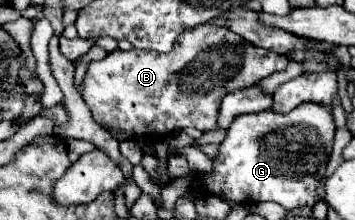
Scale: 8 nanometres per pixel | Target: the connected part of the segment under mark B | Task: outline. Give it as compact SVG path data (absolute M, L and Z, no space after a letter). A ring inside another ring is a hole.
M205 24L201 28L193 28L193 32L183 32L173 52L167 54L141 52L137 48L123 52L117 48L111 54L107 54L103 60L91 62L81 82L79 94L87 102L95 122L101 124L101 128L109 132L123 132L131 138L163 140L169 134L173 134L173 130L179 132L187 126L195 126L201 132L213 130L217 126L217 112L223 96L253 86L261 78L271 76L273 72L285 70L287 62L289 62L287 56L281 56L277 52L265 52L227 28Z

